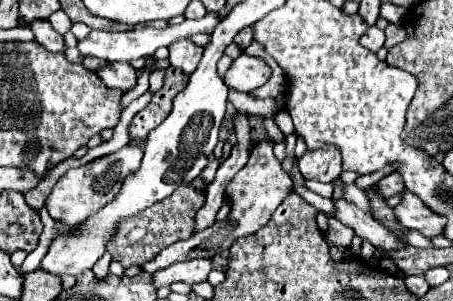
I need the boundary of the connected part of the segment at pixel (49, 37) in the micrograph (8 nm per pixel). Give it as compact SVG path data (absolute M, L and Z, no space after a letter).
M37 20L37 24L31 24L31 30L33 30L33 34L35 34L35 40L37 40L43 48L47 48L49 52L63 52L63 50L65 50L63 36L57 34L47 20Z

